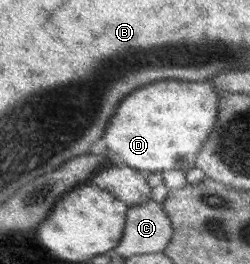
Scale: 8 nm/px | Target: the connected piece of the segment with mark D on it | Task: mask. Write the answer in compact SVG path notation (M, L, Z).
M155 82L121 102L103 140L115 163L150 173L188 171L216 125L219 102L221 92L211 82Z

